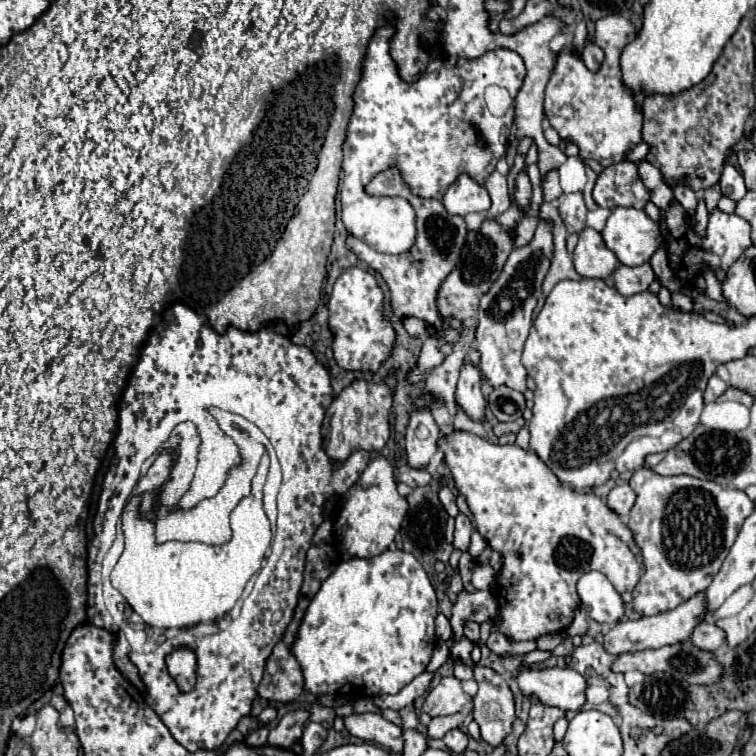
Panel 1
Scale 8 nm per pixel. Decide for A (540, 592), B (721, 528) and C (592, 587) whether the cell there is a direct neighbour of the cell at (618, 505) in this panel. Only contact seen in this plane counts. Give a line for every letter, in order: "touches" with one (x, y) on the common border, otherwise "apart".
A: touches (614, 511)
B: touches (634, 500)
C: apart

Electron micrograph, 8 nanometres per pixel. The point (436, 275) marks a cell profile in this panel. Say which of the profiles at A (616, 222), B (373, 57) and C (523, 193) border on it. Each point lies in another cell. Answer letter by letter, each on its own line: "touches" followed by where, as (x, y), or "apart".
A: apart
B: touches (401, 198)
C: apart

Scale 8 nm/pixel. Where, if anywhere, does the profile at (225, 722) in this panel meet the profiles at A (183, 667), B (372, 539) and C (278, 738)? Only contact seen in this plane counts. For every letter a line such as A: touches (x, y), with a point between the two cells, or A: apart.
A: touches (195, 668)
B: touches (359, 476)
C: apart

